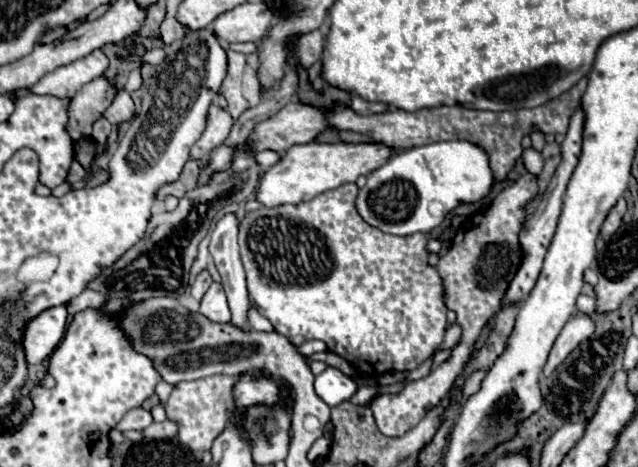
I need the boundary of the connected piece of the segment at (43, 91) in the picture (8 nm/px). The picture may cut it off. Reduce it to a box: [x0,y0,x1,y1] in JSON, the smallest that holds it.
[30,51,108,99]

